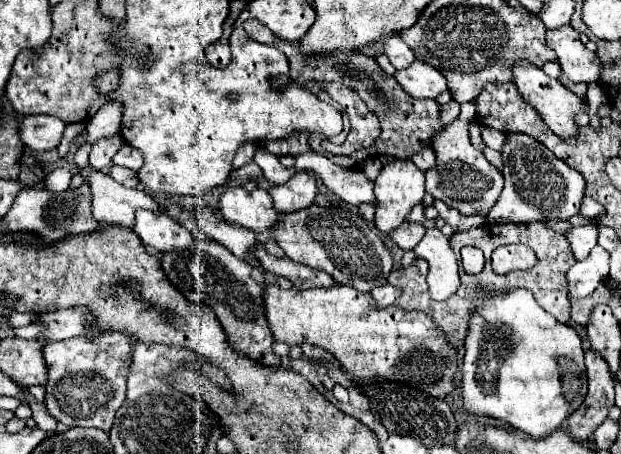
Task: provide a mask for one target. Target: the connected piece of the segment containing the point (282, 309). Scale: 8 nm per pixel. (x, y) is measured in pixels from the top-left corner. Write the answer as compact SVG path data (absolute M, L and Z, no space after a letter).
M276 282L266 284L264 292L264 310L266 322L270 324L272 336L276 342L284 344L302 344L310 342L314 346L326 348L334 358L356 378L362 380L392 380L392 382L406 382L414 388L428 392L434 398L444 398L454 388L454 376L458 358L454 348L446 344L444 334L432 322L430 316L424 312L404 312L402 308L388 306L388 308L374 308L372 296L362 294L350 286L332 286L332 288L314 288L314 290L298 290L298 288L280 288Z

